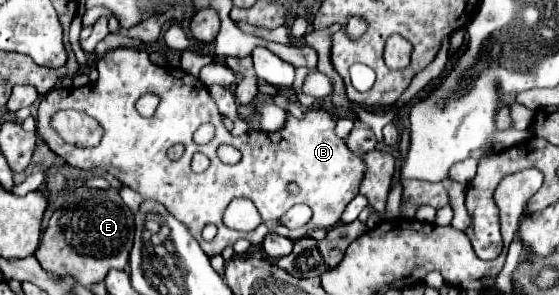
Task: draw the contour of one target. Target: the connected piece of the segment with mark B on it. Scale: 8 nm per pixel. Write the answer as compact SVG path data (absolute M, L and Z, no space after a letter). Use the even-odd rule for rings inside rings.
M120 47L114 51L108 51L104 57L98 59L98 81L90 83L86 87L70 87L70 89L54 89L50 91L50 95L46 95L38 107L38 131L42 135L42 139L48 143L48 147L60 155L68 165L76 167L76 169L84 169L84 171L92 171L92 173L112 173L122 185L138 191L142 197L150 197L160 201L174 217L178 217L178 221L182 221L190 233L198 239L200 247L204 249L206 255L214 257L220 255L226 247L232 247L238 239L248 239L252 245L260 245L264 241L266 235L270 233L278 233L284 235L292 241L302 239L302 237L310 237L310 233L314 229L330 229L334 225L340 223L340 217L346 209L346 205L358 195L358 187L362 181L362 173L364 173L364 163L356 153L350 153L348 145L336 135L336 121L332 119L332 115L324 109L308 109L304 111L304 117L298 119L294 115L286 117L286 123L282 129L274 131L274 133L266 133L266 131L246 131L240 137L232 137L230 131L226 129L226 125L222 123L222 117L218 113L218 107L214 105L206 85L192 77L190 73L182 71L182 69L172 69L172 67L162 67L150 61L150 55L146 51L138 51L138 49L128 49L128 47ZM144 93L156 93L160 97L160 105L156 109L156 113L152 117L142 117L136 109L134 103L144 95ZM64 109L78 109L88 113L90 117L94 117L102 127L104 127L104 137L100 141L100 145L96 147L88 147L88 149L80 149L74 147L70 143L66 143L56 129L50 125L52 115ZM202 123L214 123L216 127L216 135L210 143L206 145L196 145L192 141L192 133L202 125ZM176 143L182 143L186 147L184 155L178 161L170 161L168 159L168 149ZM220 145L234 145L240 153L242 153L242 161L236 165L224 165L218 157L218 147ZM194 153L204 153L206 157L210 157L210 167L204 173L194 173L190 169L190 161ZM296 183L298 185L298 193L292 195L288 191L288 185ZM236 197L246 197L250 199L258 213L262 215L262 223L252 231L252 233L242 233L242 231L234 231L228 229L222 221L226 207L230 205L232 199ZM296 203L308 203L312 209L312 219L308 225L304 225L298 231L286 229L280 225L280 217ZM214 223L218 227L218 235L212 241L204 241L202 239L202 229L204 225Z

